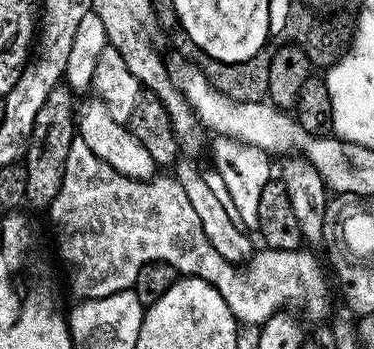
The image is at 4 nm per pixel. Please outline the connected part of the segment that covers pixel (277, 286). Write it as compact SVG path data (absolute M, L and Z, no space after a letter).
M80 137L74 138L71 149L67 153L67 165L63 169L63 185L59 185L59 193L55 197L55 201L49 204L47 214L49 214L50 221L53 222L53 235L57 238L57 251L61 254L62 261L69 266L69 287L78 295L76 297L78 300L102 299L103 297L111 297L111 293L130 290L135 277L139 273L139 269L143 269L143 265L148 263L170 263L182 276L202 279L210 283L215 289L219 289L219 297L223 297L223 301L227 301L227 309L231 309L231 313L237 319L238 324L263 324L272 315L277 314L278 311L286 310L290 306L288 303L297 303L300 299L305 302L305 307L309 310L311 318L325 319L328 317L329 283L325 280L325 271L321 268L320 261L308 251L309 249L300 251L258 250L253 258L244 264L243 270L245 272L241 272L242 268L238 264L227 261L227 257L222 257L215 249L215 245L211 245L211 241L207 241L207 233L203 233L203 225L199 225L199 216L195 214L195 208L192 207L183 185L179 185L179 181L172 174L165 174L169 173L157 173L151 179L132 179L113 169L107 161L95 157L95 153L91 153L91 149L87 149L87 141L83 141Z

